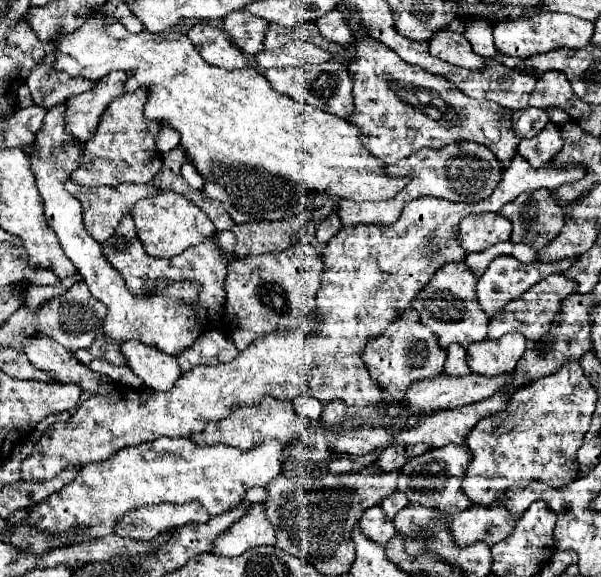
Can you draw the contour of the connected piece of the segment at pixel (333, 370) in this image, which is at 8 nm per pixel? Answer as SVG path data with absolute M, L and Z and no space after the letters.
M516 156L510 166L502 172L502 180L482 202L446 202L442 198L416 198L406 204L402 216L398 222L390 226L382 224L358 224L358 226L344 226L322 250L322 262L324 272L320 280L320 290L316 296L316 314L320 322L320 332L310 334L306 340L306 346L300 346L300 338L294 332L274 332L268 336L258 338L252 346L248 346L240 356L230 364L218 364L218 366L196 366L190 372L186 372L170 392L132 392L132 388L124 388L124 392L110 392L106 396L92 396L86 402L80 404L74 420L68 422L54 422L38 440L34 446L34 452L22 460L22 480L26 482L42 482L54 478L60 470L66 466L86 466L90 462L102 462L108 460L112 454L126 446L138 446L142 442L156 440L158 436L190 436L194 432L202 432L204 426L210 420L226 418L230 408L236 404L260 404L264 396L272 396L278 400L294 400L296 396L308 394L320 400L322 404L332 400L342 400L346 406L364 406L364 408L384 408L386 406L386 394L380 390L378 382L374 382L362 362L362 350L364 344L378 336L390 322L398 318L400 312L410 308L410 302L414 296L430 282L430 278L440 270L446 262L462 262L466 258L466 252L460 246L458 240L458 224L462 218L470 214L484 214L484 208L502 208L504 204L512 202L518 194L538 188L558 188L566 182L574 182L584 178L582 168L554 168L554 166L542 166L538 170L530 168L530 164Z

